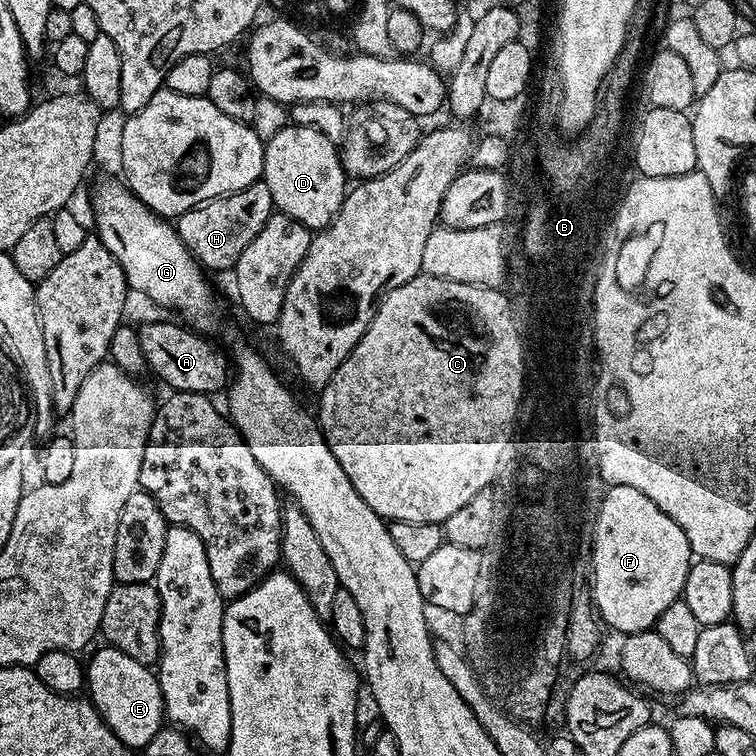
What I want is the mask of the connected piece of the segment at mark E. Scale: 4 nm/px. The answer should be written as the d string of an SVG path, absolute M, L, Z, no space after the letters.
M103 646L86 664L86 692L98 714L114 730L126 747L143 750L165 727L164 699L157 673L142 662L134 662L130 654L111 646Z

